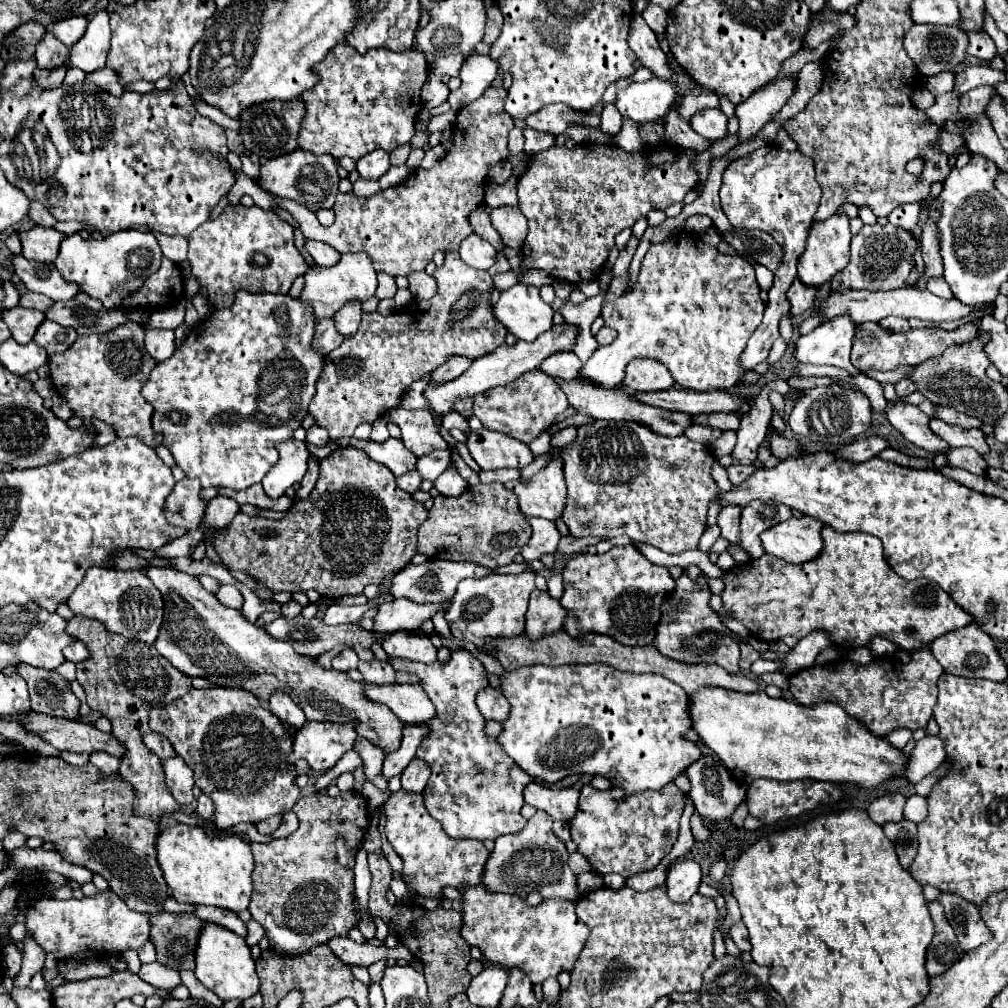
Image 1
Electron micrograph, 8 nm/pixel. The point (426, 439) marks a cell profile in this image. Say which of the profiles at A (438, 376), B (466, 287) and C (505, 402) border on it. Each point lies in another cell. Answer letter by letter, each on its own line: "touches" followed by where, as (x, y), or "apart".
A: apart
B: touches (389, 410)
C: apart

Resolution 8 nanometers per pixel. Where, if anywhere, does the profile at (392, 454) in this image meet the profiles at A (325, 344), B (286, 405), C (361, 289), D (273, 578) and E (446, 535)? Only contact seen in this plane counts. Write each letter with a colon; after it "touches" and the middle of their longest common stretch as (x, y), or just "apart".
A: apart
B: apart
C: apart
D: touches (372, 459)
E: apart

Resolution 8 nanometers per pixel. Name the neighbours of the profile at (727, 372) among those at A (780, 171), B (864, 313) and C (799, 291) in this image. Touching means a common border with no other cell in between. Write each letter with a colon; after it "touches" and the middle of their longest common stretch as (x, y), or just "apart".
A: touches (747, 341)
B: apart
C: apart

